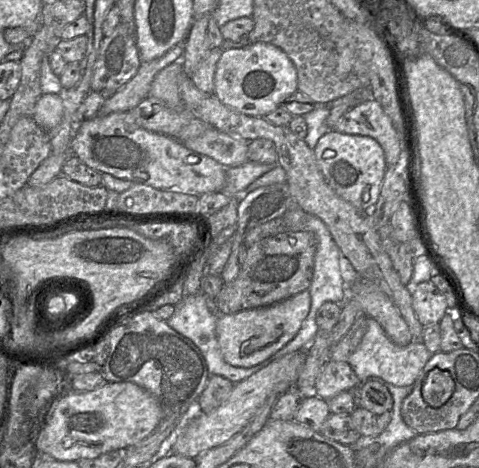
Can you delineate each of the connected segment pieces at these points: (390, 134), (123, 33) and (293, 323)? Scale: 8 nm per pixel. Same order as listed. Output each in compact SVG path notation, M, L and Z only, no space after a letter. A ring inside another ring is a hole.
M375 99L350 108L331 130L375 139L384 151L387 166L396 165L404 149L403 140L400 139L390 117Z
M120 22L100 44L91 91L100 92L108 99L136 75L141 62L136 35Z
M308 290L270 306L220 315L216 335L224 360L235 367L250 368L258 365L290 342L309 314L311 297Z

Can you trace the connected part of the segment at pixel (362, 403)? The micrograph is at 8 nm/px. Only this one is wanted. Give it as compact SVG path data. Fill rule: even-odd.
M368 379L357 387L355 405L380 415L386 411L391 411L393 399L391 393L382 382Z

